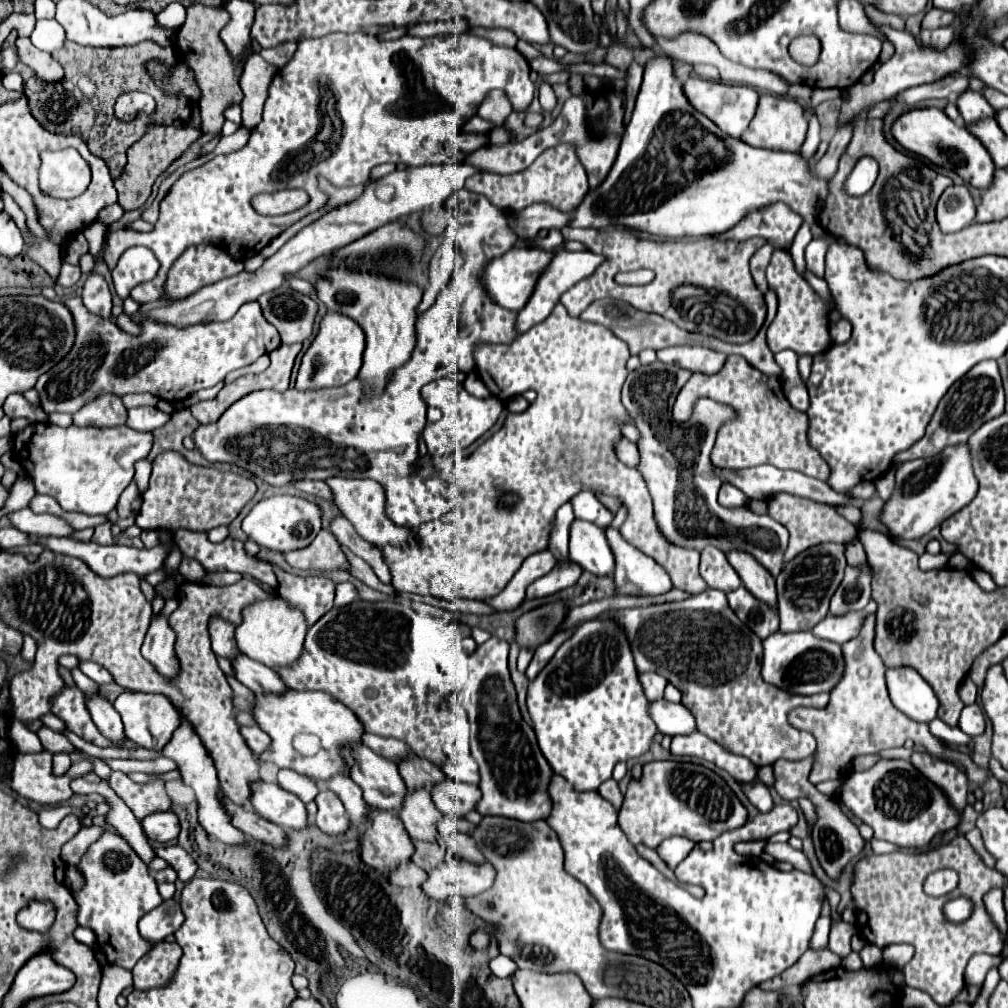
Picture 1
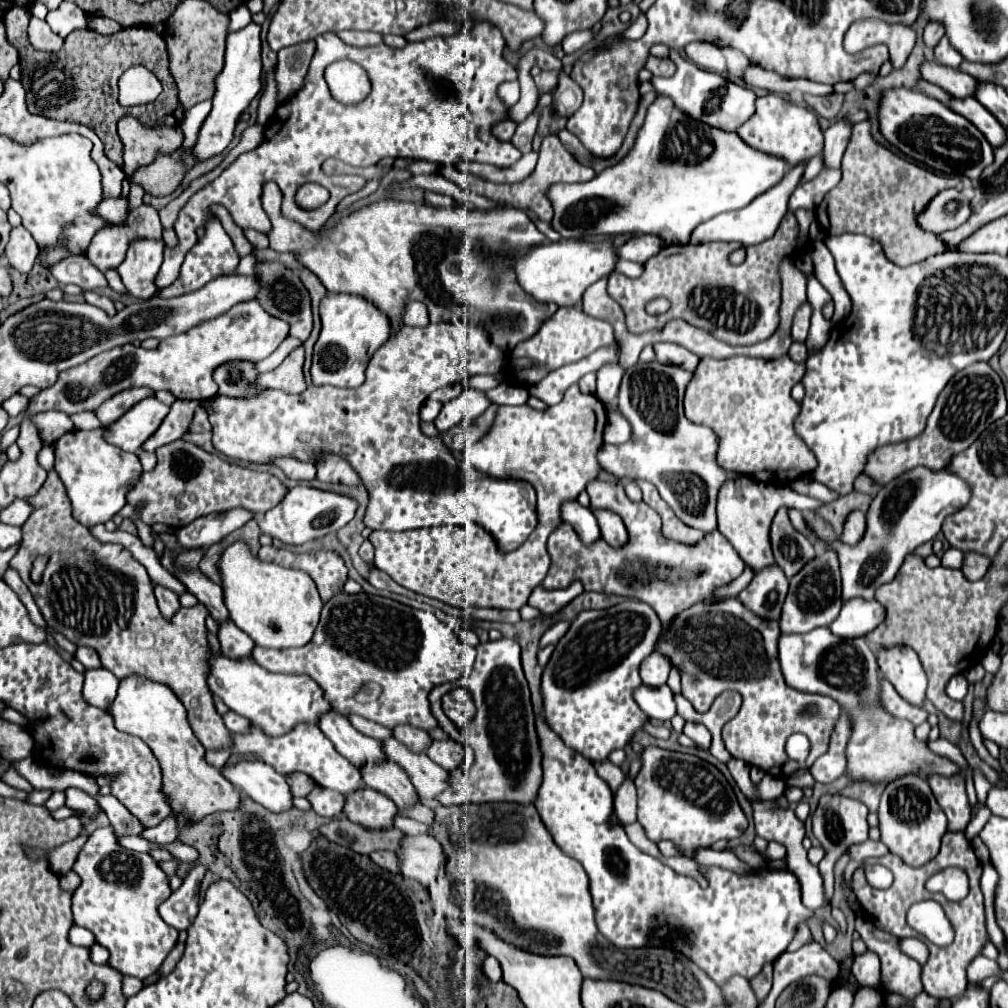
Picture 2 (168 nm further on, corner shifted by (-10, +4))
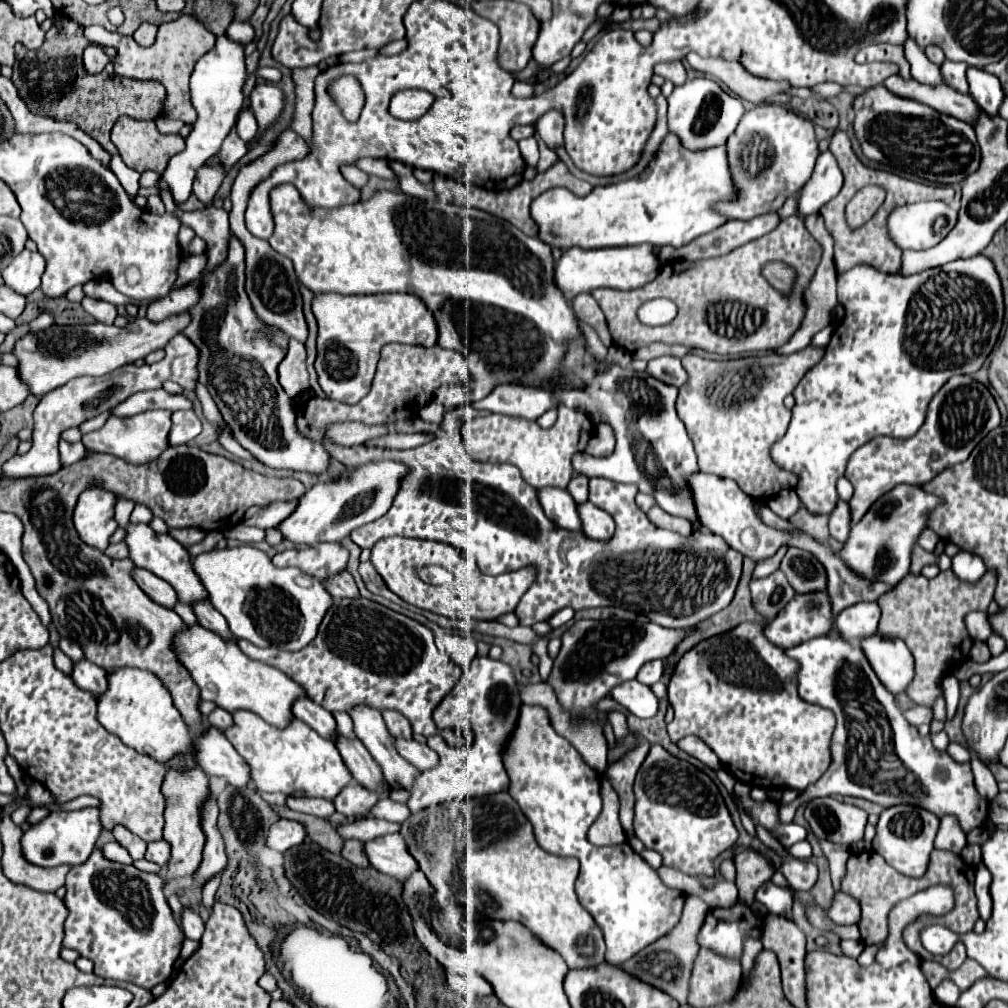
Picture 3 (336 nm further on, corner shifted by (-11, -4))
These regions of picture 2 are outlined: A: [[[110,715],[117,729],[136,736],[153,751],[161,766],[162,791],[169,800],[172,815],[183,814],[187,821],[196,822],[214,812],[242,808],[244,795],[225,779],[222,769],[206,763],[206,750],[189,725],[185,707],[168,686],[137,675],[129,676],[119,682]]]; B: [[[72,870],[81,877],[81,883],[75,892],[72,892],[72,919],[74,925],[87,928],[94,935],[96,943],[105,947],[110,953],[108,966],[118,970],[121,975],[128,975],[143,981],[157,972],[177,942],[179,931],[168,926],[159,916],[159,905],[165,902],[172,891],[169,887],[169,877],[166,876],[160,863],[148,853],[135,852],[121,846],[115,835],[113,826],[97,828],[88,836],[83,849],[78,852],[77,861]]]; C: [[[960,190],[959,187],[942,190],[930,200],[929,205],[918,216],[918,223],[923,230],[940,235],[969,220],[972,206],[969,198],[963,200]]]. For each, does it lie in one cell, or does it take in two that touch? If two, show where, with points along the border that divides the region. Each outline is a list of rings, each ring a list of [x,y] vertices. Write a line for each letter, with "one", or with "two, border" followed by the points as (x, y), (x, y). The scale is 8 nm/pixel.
A: one
B: one
C: one

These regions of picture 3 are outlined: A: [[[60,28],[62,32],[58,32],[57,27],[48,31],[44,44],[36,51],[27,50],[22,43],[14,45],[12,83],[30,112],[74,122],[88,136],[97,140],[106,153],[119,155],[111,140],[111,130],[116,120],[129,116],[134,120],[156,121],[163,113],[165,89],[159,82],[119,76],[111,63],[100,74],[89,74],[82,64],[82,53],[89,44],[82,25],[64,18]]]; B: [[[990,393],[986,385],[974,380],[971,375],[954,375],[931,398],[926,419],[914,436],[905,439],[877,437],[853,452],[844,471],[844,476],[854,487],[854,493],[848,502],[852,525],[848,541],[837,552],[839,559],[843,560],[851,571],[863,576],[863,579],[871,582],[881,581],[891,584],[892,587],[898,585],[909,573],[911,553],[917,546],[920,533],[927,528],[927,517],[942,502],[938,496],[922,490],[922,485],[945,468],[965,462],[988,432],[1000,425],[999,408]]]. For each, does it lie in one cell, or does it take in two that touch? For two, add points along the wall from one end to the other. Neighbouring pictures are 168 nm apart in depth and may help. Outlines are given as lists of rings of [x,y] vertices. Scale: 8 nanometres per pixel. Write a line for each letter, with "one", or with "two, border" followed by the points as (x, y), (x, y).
A: one
B: two, border (921, 487), (917, 484), (898, 484), (880, 495), (865, 514), (852, 524)

